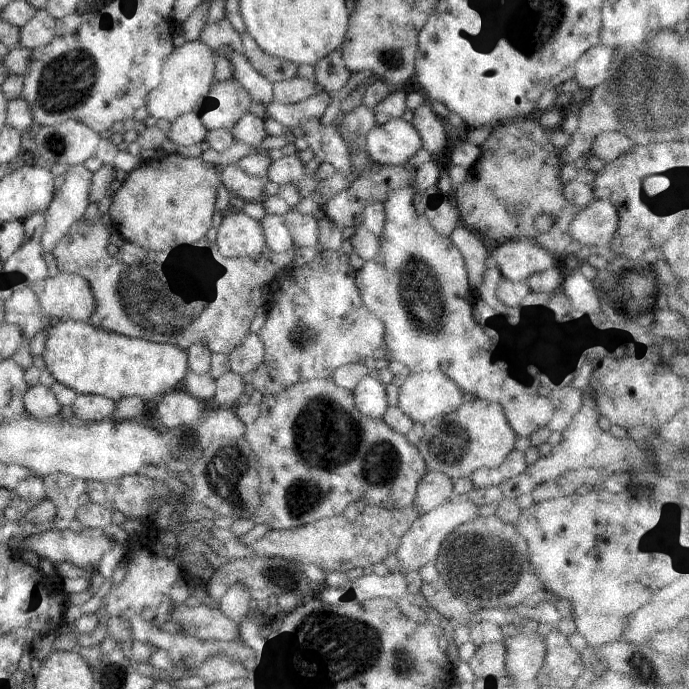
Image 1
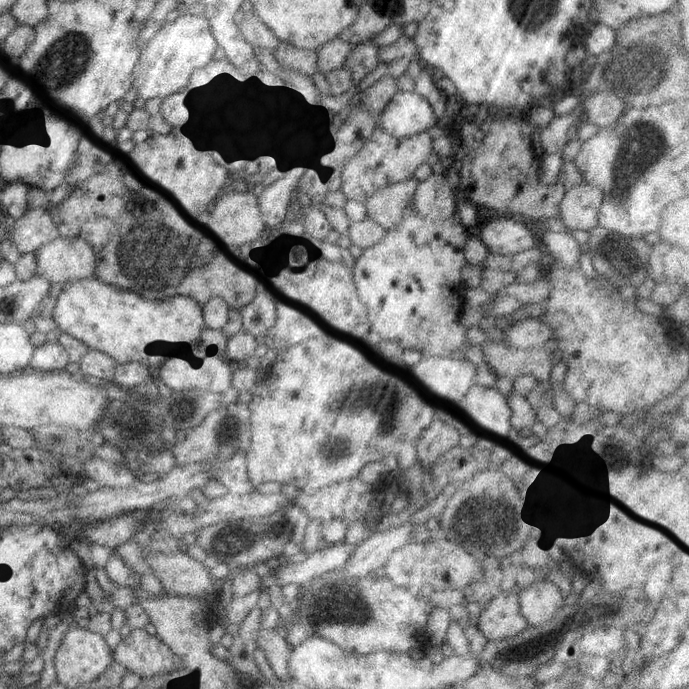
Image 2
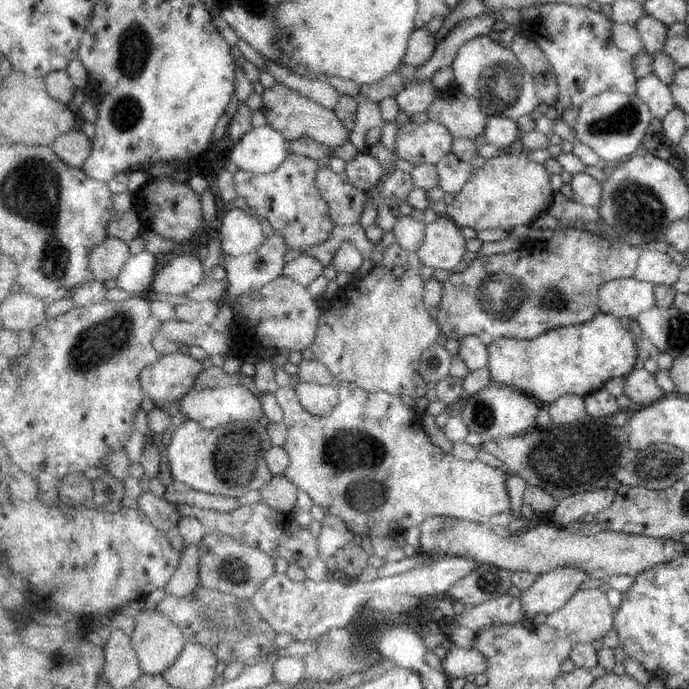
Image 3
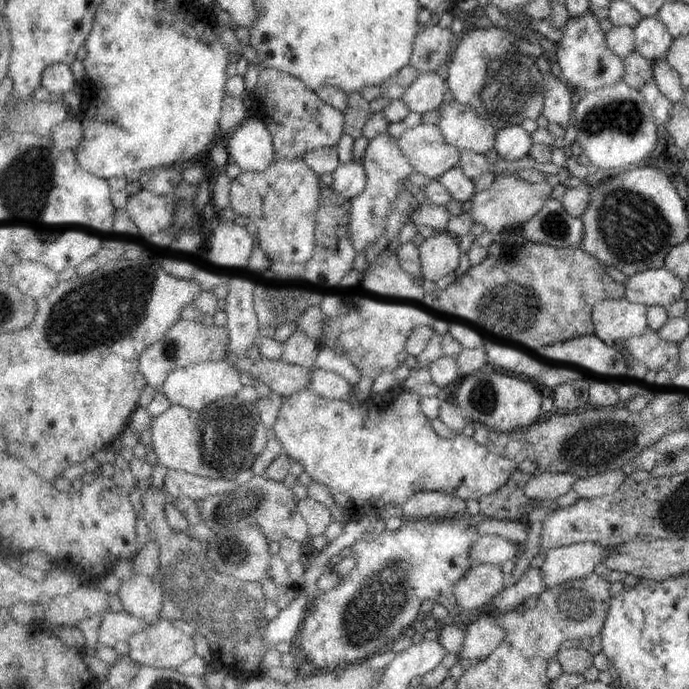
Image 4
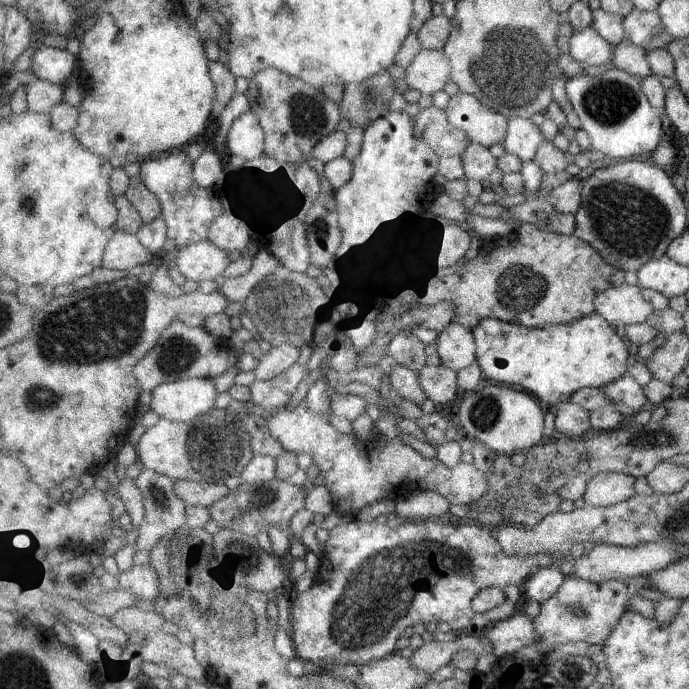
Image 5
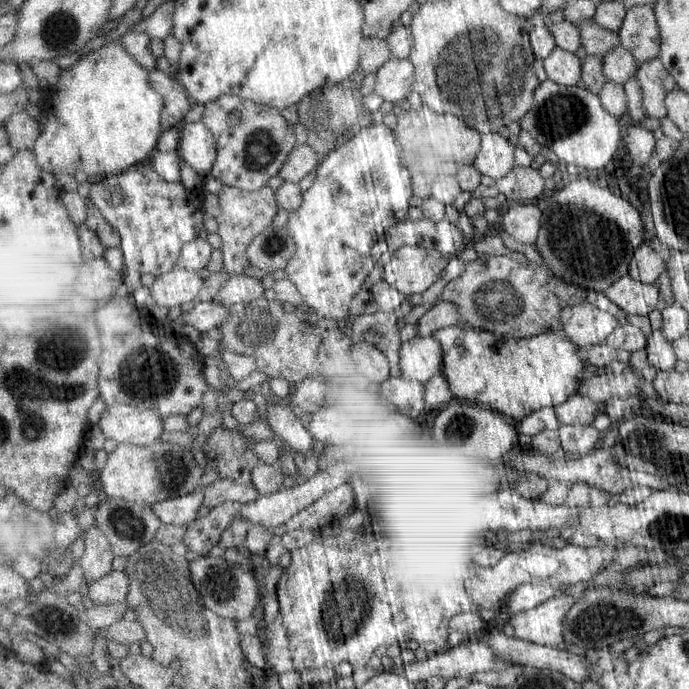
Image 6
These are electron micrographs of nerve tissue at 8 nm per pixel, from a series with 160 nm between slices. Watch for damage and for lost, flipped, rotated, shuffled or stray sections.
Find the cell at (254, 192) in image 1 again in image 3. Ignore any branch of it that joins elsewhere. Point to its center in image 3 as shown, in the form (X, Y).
(454, 172)

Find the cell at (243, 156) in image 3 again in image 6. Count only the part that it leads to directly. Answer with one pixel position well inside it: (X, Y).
(200, 148)

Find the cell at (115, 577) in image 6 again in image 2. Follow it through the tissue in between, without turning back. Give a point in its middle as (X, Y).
(538, 601)

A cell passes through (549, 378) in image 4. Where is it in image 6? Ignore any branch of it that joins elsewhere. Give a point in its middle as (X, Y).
(516, 377)

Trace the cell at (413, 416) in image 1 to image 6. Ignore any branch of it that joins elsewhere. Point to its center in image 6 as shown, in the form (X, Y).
(128, 426)

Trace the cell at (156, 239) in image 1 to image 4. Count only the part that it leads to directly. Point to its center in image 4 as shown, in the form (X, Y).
(510, 202)

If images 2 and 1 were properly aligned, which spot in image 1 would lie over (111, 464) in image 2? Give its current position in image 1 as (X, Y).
(107, 502)

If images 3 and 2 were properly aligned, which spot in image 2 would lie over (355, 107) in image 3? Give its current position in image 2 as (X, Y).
(320, 74)

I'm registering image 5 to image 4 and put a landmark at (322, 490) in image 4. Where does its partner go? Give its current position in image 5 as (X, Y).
(320, 496)

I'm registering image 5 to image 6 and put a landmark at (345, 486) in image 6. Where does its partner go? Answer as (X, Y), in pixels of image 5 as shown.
(377, 467)

